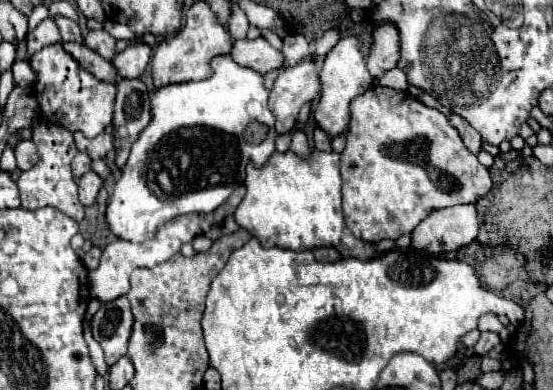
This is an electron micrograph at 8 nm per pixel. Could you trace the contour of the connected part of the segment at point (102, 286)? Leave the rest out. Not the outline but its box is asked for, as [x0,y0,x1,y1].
[89,209,233,303]

